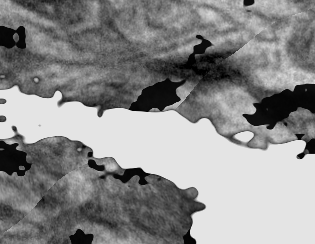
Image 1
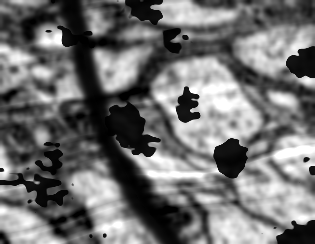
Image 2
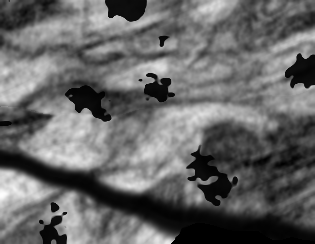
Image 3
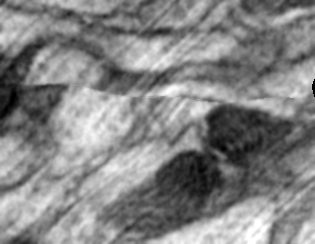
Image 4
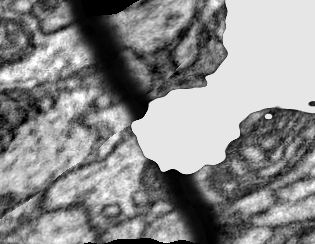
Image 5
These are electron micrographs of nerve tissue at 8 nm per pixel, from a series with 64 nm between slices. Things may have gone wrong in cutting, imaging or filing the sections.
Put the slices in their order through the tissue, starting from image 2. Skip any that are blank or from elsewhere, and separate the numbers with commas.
2, 4, 3, 1, 5

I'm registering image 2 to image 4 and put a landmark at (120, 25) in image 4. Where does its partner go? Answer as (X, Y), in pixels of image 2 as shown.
(155, 36)

